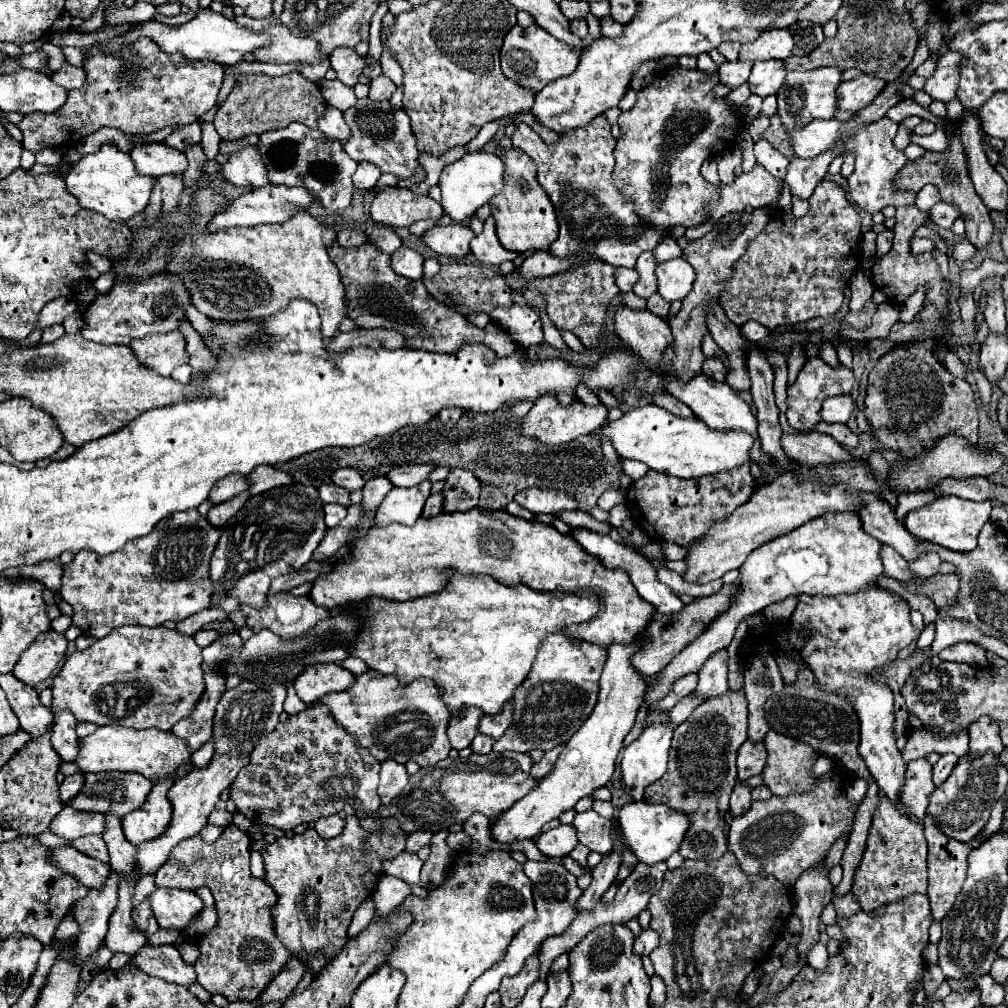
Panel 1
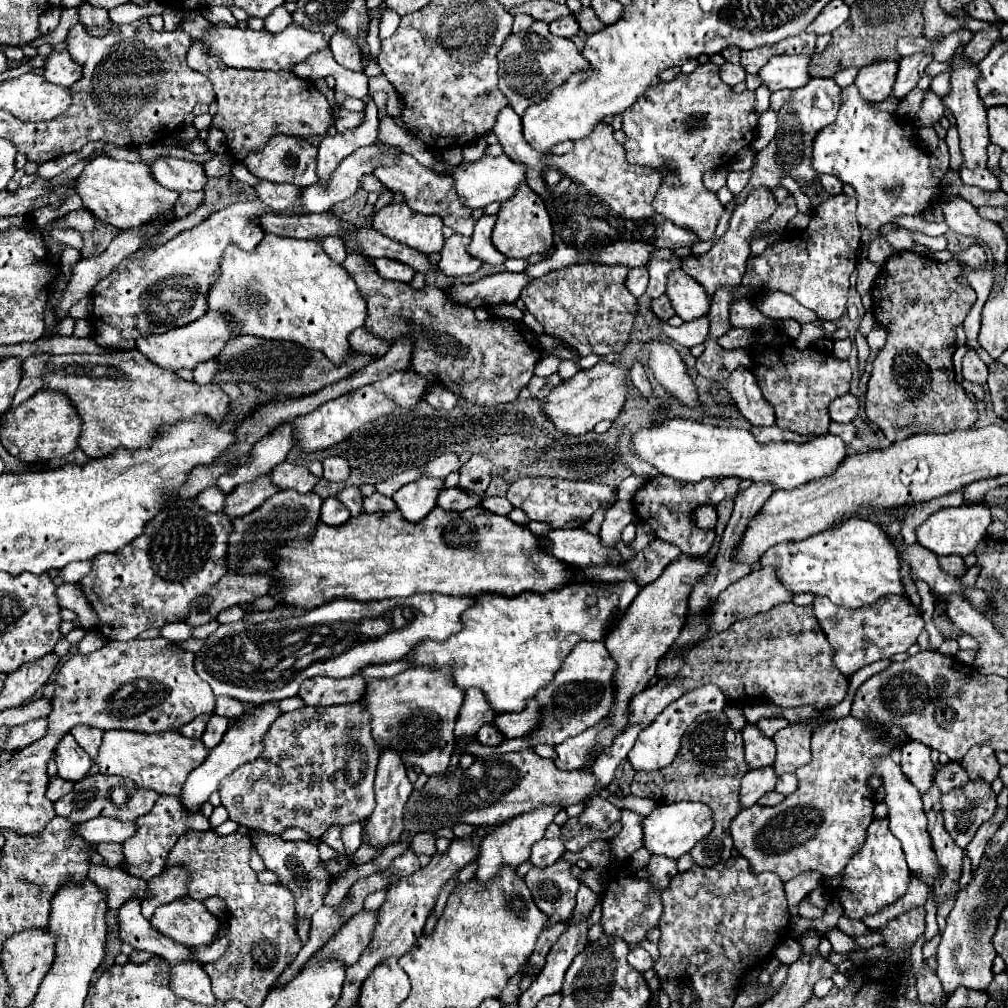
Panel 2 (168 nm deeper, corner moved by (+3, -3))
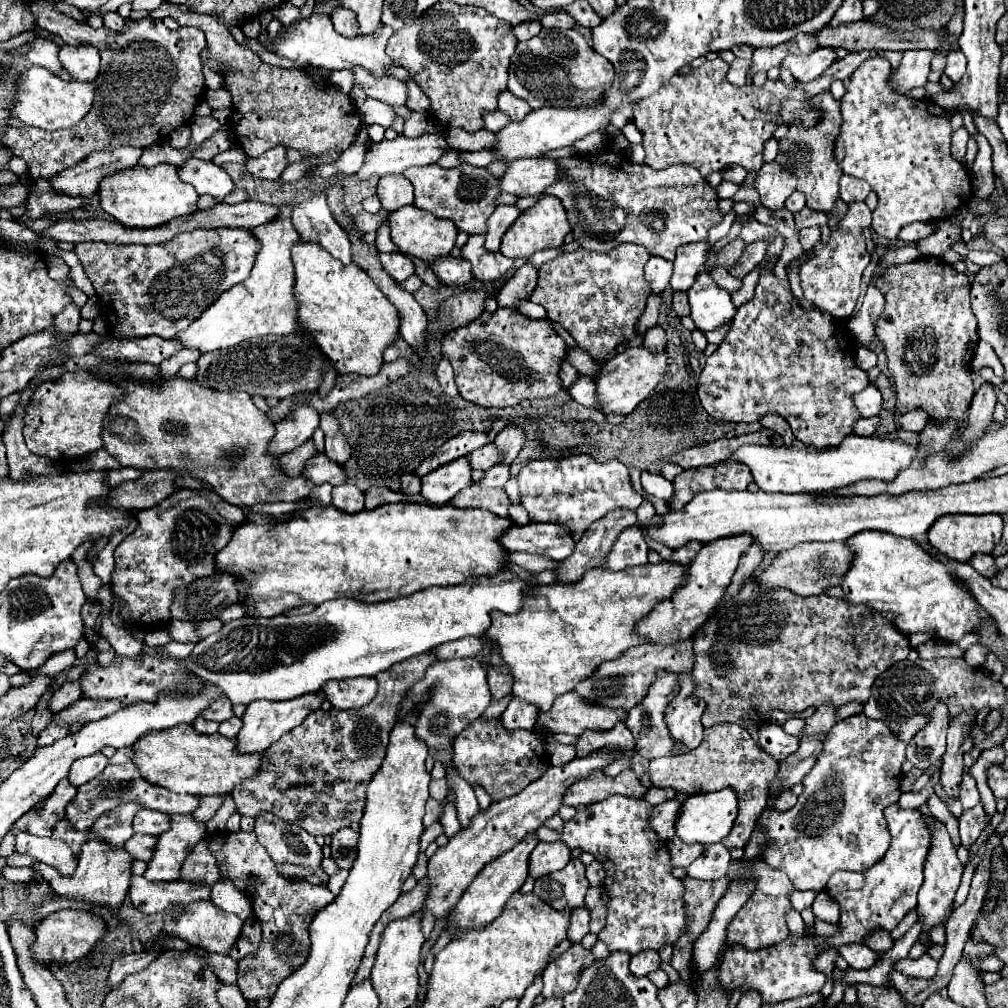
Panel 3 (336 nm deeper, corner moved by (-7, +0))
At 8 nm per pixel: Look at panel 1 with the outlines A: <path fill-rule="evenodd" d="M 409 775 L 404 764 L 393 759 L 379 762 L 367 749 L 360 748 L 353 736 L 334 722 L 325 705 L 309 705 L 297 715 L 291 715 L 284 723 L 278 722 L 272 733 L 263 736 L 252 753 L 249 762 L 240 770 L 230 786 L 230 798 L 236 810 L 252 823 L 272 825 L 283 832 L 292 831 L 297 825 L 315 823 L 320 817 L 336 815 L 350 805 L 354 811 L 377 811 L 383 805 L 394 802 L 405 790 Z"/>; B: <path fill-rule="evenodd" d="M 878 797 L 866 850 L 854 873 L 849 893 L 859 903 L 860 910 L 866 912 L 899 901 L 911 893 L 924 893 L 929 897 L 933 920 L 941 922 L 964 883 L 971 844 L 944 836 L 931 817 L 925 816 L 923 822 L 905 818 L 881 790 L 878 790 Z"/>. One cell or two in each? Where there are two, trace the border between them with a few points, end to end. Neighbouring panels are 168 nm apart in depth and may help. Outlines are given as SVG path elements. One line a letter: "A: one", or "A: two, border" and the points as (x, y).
A: two, border (381, 762), (376, 789), (381, 803)
B: two, border (923, 822), (923, 835), (926, 842), (927, 893)

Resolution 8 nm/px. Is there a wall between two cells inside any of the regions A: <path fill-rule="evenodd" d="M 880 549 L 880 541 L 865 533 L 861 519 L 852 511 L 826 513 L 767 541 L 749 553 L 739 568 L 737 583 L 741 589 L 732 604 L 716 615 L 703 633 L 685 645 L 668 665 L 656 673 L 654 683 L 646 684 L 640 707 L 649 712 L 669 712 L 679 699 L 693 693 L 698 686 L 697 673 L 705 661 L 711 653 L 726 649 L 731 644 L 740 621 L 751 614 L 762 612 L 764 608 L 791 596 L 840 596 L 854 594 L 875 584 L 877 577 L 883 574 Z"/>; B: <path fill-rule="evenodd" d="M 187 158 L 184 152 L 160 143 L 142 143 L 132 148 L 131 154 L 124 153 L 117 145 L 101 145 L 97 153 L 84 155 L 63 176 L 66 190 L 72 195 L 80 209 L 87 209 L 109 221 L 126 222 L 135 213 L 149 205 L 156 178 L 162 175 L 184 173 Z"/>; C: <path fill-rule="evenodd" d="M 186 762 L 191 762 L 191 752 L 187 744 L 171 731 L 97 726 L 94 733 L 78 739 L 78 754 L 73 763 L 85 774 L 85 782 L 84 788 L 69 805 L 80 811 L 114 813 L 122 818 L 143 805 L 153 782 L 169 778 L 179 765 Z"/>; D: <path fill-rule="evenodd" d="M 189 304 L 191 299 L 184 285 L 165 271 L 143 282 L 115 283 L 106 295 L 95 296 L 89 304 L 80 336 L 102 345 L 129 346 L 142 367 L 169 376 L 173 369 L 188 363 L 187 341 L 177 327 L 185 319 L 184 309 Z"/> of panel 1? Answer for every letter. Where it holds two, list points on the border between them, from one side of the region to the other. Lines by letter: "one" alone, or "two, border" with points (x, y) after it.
A: two, border (696, 674), (692, 672), (680, 677), (673, 684), (670, 693), (660, 703), (648, 710)
B: two, border (131, 154), (130, 157), (135, 170), (139, 174), (155, 178)
C: two, border (85, 774), (107, 770), (134, 771), (153, 781)
D: two, border (176, 328), (167, 332), (151, 333), (141, 339), (134, 339), (130, 345)

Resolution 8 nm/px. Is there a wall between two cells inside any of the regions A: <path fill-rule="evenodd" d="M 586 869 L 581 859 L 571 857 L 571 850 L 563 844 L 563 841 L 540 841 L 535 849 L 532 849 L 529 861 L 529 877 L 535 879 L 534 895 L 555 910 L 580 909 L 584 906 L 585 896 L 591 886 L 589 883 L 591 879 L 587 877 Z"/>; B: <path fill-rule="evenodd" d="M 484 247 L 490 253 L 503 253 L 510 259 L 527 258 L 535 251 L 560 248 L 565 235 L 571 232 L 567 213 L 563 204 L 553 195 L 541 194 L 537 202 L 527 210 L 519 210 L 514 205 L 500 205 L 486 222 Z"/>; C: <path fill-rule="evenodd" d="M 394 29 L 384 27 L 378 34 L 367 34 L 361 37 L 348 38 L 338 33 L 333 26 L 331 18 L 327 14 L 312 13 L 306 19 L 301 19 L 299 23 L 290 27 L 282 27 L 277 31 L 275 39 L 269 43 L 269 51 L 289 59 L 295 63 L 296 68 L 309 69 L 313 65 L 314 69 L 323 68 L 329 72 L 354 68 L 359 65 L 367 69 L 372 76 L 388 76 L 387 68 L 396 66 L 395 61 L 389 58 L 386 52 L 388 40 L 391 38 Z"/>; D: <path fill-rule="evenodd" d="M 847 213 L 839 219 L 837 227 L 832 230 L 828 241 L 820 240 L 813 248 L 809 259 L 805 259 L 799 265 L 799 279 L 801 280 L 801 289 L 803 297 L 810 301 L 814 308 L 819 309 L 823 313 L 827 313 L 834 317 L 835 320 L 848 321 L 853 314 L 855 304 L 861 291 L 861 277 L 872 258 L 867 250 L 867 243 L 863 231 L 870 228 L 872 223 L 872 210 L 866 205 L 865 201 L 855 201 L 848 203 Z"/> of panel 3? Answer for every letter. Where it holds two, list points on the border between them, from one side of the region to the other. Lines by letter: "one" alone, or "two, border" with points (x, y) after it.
A: two, border (571, 857), (565, 866), (543, 874), (535, 880)
B: two, border (522, 210), (502, 235), (499, 246), (500, 251)
C: one
D: one

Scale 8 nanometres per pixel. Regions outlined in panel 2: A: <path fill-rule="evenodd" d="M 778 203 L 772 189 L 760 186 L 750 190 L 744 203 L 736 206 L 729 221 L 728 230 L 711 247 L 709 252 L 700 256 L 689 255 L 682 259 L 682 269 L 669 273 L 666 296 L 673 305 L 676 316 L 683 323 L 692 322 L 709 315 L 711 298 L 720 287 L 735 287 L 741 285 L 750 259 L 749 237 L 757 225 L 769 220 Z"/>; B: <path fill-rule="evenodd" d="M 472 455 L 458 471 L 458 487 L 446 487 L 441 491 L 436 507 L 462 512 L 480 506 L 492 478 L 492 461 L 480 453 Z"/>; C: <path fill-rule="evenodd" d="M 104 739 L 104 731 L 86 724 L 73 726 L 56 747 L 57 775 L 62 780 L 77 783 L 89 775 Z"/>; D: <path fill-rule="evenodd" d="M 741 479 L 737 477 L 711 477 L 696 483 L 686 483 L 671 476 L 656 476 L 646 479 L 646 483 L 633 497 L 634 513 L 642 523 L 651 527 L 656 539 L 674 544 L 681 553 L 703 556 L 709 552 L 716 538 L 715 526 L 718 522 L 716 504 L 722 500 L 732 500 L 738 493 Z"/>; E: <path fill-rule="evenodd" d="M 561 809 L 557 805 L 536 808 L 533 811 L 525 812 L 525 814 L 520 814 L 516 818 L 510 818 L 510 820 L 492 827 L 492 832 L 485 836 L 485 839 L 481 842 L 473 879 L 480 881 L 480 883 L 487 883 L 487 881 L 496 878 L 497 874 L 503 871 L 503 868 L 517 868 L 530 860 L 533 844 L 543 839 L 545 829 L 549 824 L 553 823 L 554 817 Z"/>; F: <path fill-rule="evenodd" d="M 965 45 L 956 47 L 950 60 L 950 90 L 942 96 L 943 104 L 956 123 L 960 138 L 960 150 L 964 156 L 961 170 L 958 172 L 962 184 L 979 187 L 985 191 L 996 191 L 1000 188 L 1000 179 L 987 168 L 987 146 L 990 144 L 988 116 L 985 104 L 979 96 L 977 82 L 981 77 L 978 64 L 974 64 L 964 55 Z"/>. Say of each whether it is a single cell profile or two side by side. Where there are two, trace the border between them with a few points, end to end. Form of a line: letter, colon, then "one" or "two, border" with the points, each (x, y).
A: two, border (681, 269), (688, 273), (711, 297)
B: two, border (457, 487), (477, 493), (482, 498)
C: two, border (69, 733), (80, 746), (92, 760)
D: two, border (714, 506), (711, 504), (699, 505), (690, 513), (691, 521), (697, 527), (714, 531)
E: one
F: one

